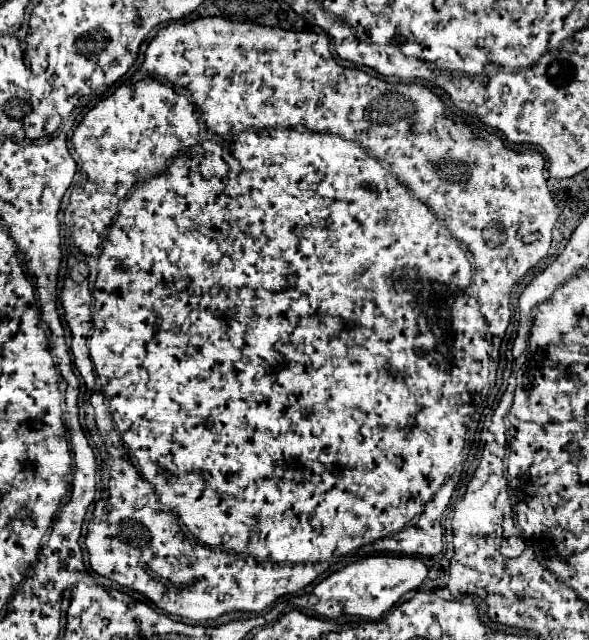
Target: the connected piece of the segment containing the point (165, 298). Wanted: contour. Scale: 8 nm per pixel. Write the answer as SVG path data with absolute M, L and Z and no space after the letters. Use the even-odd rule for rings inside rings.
M211 16L211 17L205 17L205 18L199 18L199 19L197 19L197 21L191 21L191 23L171 23L171 25L167 25L167 27L163 27L163 29L159 29L159 31L157 31L157 35L155 35L155 37L153 37L153 41L151 41L151 43L149 43L149 47L147 47L147 51L145 51L145 61L143 61L143 65L141 65L141 73L143 73L143 79L139 79L139 81L125 81L125 83L123 83L123 85L119 85L119 87L117 87L117 89L115 89L115 93L113 93L113 95L109 95L109 97L107 97L107 99L103 99L103 101L99 101L99 103L97 103L97 105L95 105L95 107L93 107L93 109L91 109L91 111L89 111L89 113L87 113L87 115L85 115L85 117L83 117L83 121L81 121L81 123L79 123L79 127L77 127L77 129L75 129L75 133L73 133L73 137L71 137L71 139L70 139L70 140L69 140L69 144L68 144L68 148L69 148L69 152L70 152L70 154L71 154L71 156L72 156L72 157L79 157L79 159L81 159L81 160L80 160L80 161L81 161L81 163L80 163L80 164L77 164L77 163L76 163L76 165L77 165L77 168L76 168L76 172L75 172L75 175L74 175L74 178L73 178L73 181L72 181L72 183L73 183L73 182L74 182L74 183L73 183L73 187L71 187L71 197L69 197L69 205L67 205L67 209L65 209L65 217L63 217L63 223L65 223L65 227L67 227L67 231L69 231L69 237L71 237L71 241L73 241L73 247L75 247L75 251L77 251L77 253L81 253L81 255L85 255L85 257L95 257L95 255L99 255L99 247L101 247L101 255L99 255L99 261L97 261L97 279L95 279L95 291L93 291L93 289L91 289L91 283L89 283L89 281L83 281L83 283L75 283L75 281L73 281L73 279L65 279L65 285L63 285L63 293L61 293L61 303L63 303L63 311L65 311L65 319L67 319L67 325L69 325L69 329L71 329L71 335L73 335L73 343L71 343L71 351L73 351L73 355L75 355L75 367L76 367L76 369L79 369L79 373L81 373L81 376L82 376L82 378L83 378L83 380L84 380L84 382L85 382L85 386L86 386L86 388L87 388L87 389L89 389L89 390L91 390L91 391L92 391L92 392L91 392L91 394L90 394L90 397L89 397L89 401L87 401L87 402L86 402L86 403L87 403L87 407L86 407L86 413L85 413L85 425L86 425L86 419L87 419L87 427L86 427L86 428L87 428L87 430L88 430L88 431L91 431L91 437L92 437L92 439L93 439L93 441L94 441L94 444L95 444L95 445L96 445L96 446L97 446L97 445L101 445L101 447L98 447L98 449L99 449L99 450L100 450L100 453L101 453L101 456L102 456L102 460L103 460L103 461L102 461L102 473L101 473L101 474L102 474L102 477L103 477L103 480L102 480L102 491L101 491L101 499L99 499L99 501L97 501L97 503L95 503L95 511L93 511L93 519L91 519L91 521L89 521L89 525L87 525L87 539L85 539L85 545L87 545L87 551L89 551L89 563L91 563L91 569L93 569L93 571L95 571L95 573L99 573L99 575L103 575L103 577L107 577L107 579L111 579L111 581L115 581L115 583L121 583L121 585L123 585L123 587L127 587L127 589L131 589L131 591L137 591L137 593L141 593L141 595L143 595L143 597L147 597L147 599L149 599L149 601L151 601L151 603L155 603L155 605L157 605L157 607L159 607L159 609L163 609L163 611L165 611L165 613L169 613L169 615L177 615L177 617L185 617L185 619L193 619L193 621L207 621L207 619L215 619L215 617L219 617L219 615L223 615L223 613L227 613L227 611L257 611L257 613L259 613L259 611L263 611L263 609L265 609L265 607L269 607L269 605L271 605L271 603L273 603L273 601L275 601L275 599L277 599L277 597L281 597L281 595L289 595L289 593L295 593L295 591L299 591L299 589L303 589L303 587L307 587L307 585L309 585L309 583L313 583L313 581L315 581L315 579L317 579L317 577L319 577L319 575L321 575L321 573L323 573L323 571L325 571L325 569L327 569L327 563L304 563L304 562L308 562L308 561L329 561L329 559L334 559L334 557L341 557L341 555L344 555L344 561L345 561L345 563L346 563L346 558L348 558L348 559L350 559L350 558L351 558L351 560L350 560L350 561L349 561L349 562L347 562L347 563L346 563L346 565L349 565L349 564L351 564L351 563L352 563L352 562L356 562L356 561L358 561L358 560L361 560L361 559L363 559L363 558L365 558L365 557L367 557L367 556L360 556L360 558L359 558L359 559L358 559L358 556L356 556L356 552L357 552L357 549L358 549L358 551L359 551L359 552L358 552L358 555L359 555L359 554L360 554L360 555L362 555L362 554L363 554L363 553L367 553L367 555L369 555L369 554L368 554L368 553L381 553L381 551L383 551L383 553L385 553L385 552L387 552L387 553L401 553L401 554L404 554L404 555L420 555L420 556L426 556L426 557L434 557L434 556L437 556L437 555L439 555L439 554L440 554L440 553L441 553L441 552L442 552L442 551L443 551L443 547L444 547L444 542L443 542L443 535L444 535L444 530L443 530L443 528L442 528L442 526L441 526L441 524L440 524L440 521L441 521L441 517L442 517L442 516L443 516L443 513L444 513L444 512L445 512L445 511L446 511L446 509L447 509L447 506L448 506L448 504L449 504L449 502L450 502L450 500L451 500L451 497L452 497L452 495L453 495L453 492L454 492L454 490L455 490L455 488L456 488L456 485L457 485L457 484L458 484L458 482L459 482L459 481L460 481L460 476L461 476L461 473L462 473L462 471L463 471L463 464L464 464L464 463L465 463L465 460L466 460L466 459L467 459L467 456L468 456L468 452L469 452L469 449L470 449L470 447L471 447L471 445L470 445L470 443L471 443L471 441L473 441L473 440L474 440L474 435L475 435L475 433L476 433L476 431L477 431L477 426L478 426L478 423L479 423L479 419L480 419L480 416L481 416L481 411L482 411L482 409L480 409L480 408L479 408L479 409L477 409L477 405L479 405L479 403L481 403L481 391L483 391L483 389L485 389L485 393L483 393L483 397L487 397L487 393L489 393L489 389L491 389L491 385L487 385L487 375L489 375L489 367L491 367L491 357L497 357L497 351L499 351L499 345L501 345L501 339L503 339L503 335L505 335L505 332L506 332L506 330L507 330L507 328L508 328L508 326L509 326L509 324L510 324L510 319L511 319L511 310L510 310L510 308L511 308L511 307L510 307L510 303L509 303L509 297L511 297L511 289L513 289L513 285L515 285L515 283L517 283L517 281L519 281L519 279L521 279L521 277L523 277L523 275L525 275L525 273L527 273L527 271L529 271L529 269L533 269L533 267L535 267L535 265L537 265L537 263L539 263L539 261L541 261L541 259L543 259L543 257L545 257L545 255L547 255L547 251L549 251L549 245L551 245L551 231L553 231L553 227L555 227L555 221L557 221L557 213L555 213L555 203L554 203L554 201L553 201L553 197L551 197L551 193L549 193L549 189L547 189L547 183L545 183L545 177L543 177L543 167L545 167L545 161L543 161L543 155L541 155L541 153L539 153L539 151L535 151L535 149L527 149L527 151L513 151L513 149L509 149L509 147L505 147L505 145L503 145L503 141L501 141L501 139L499 139L499 137L497 137L497 135L495 135L495 133L489 133L489 135L485 135L485 137L477 137L477 135L475 135L475 134L474 134L474 132L473 132L473 131L472 131L472 129L471 129L471 127L470 127L470 126L469 126L469 125L468 125L468 124L466 124L466 123L465 123L465 122L464 122L464 121L460 121L460 120L456 120L456 119L455 119L455 120L454 120L454 119L453 119L453 117L452 117L452 116L453 116L453 114L452 114L452 112L451 112L451 110L450 110L450 109L449 109L449 108L448 108L448 107L446 107L446 106L445 106L445 105L443 105L443 103L441 103L441 101L439 101L439 97L437 97L437 95L435 95L435 93L431 93L431 91L429 91L429 89L427 89L427 87L423 87L423 85L415 85L415 83L413 83L413 85L405 85L405 83L387 83L387 81L383 81L383 79L375 79L375 77L371 77L371 75L367 75L367 73L363 73L363 71L359 71L359 69L351 69L351 67L343 67L343 66L341 66L341 65L339 65L339 63L337 63L337 61L336 61L336 60L335 60L335 59L333 59L333 53L331 53L331 43L329 43L329 39L327 39L327 35L325 35L325 33L313 33L313 31L285 31L285 29L279 29L279 27L263 27L263 25L253 25L253 23L237 23L237 21L229 21L229 19L227 19L227 17L221 17L221 16ZM105 109L109 109L109 113L113 113L113 109L117 109L117 113L121 113L121 117L125 117L125 121L129 121L129 125L133 125L133 129L137 129L137 133L105 133ZM295 127L307 127L307 129L309 129L309 131L315 131L315 133L309 133L309 131L301 131L301 133L299 133L299 131L293 131L293 133L285 133L285 129L295 129ZM203 133L217 133L217 135L227 135L227 133L231 133L231 135L227 135L227 137L213 137L213 141L209 141L209 139L205 139L205 141L201 141L201 139L203 139ZM139 183L143 183L143 185L141 185L141 187L139 187L139 189L135 189L135 191L133 191L133 195L131 195L131 197L129 197L129 199L125 199L125 197L127 197L127 195L129 195L129 193L131 193L131 189L133 189L133 187L135 187L135 185L139 185ZM171 511L173 511L173 513L175 513L175 515L177 515L177 517L179 517L179 519L181 519L181 523L183 523L183 525L185 525L185 529L187 529L187 533L189 533L189 535L191 535L191 537L197 537L197 541L199 541L199 543L197 543L197 541L195 541L195 539L191 539L191 537L187 537L187 535L185 535L185 531L183 531L183 527L181 527L181 525L179 525L179 521L177 521L177 517L175 517L175 515L173 515L173 513L171 513Z

